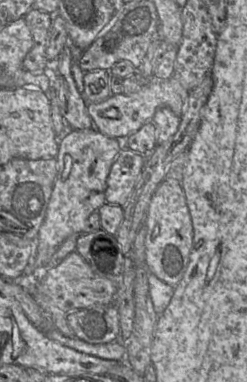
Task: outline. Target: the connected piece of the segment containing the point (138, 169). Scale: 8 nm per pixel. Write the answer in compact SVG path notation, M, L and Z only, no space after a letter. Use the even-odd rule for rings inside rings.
M123 146L107 177L105 200L124 206L142 172L146 156Z

